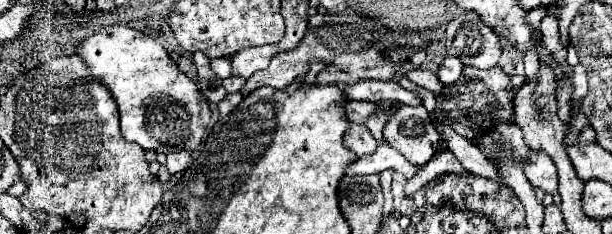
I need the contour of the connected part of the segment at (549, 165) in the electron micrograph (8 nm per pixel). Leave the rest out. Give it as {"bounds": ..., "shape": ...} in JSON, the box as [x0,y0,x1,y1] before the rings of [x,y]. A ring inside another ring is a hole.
{"bounds":[525,153,557,195],"shape":[[[531,153],[531,163],[525,165],[525,175],[533,187],[539,187],[549,195],[557,193],[557,169],[549,155]]]}

